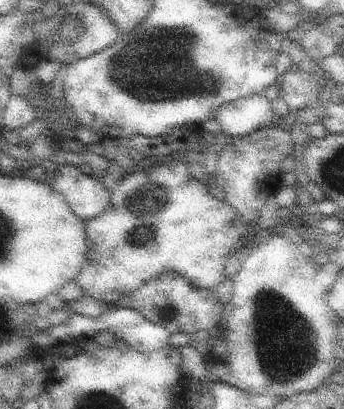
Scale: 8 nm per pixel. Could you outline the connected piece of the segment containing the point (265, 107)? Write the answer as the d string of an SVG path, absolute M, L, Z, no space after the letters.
M264 93L237 99L220 107L214 119L229 139L247 136L275 118L271 103Z

